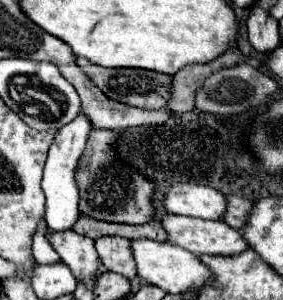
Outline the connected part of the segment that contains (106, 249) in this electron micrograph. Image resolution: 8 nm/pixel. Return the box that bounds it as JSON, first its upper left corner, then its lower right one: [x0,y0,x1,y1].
[96,236,138,278]

